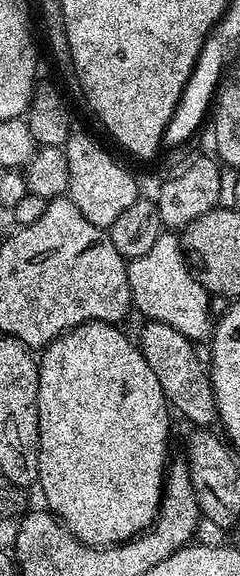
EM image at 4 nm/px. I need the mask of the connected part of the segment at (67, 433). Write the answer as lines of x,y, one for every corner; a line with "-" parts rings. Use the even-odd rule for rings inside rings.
85,322
76,328
60,335
55,342
50,343
41,351
38,362
38,455
40,468
38,469
37,485
42,486
42,494
46,497
45,505
51,514
67,526
80,541
88,546
116,546
119,542
126,542
135,538
154,525
158,516
158,507
162,505
162,487
168,473
166,466
166,449
170,446
170,414
166,396
156,380
152,368
148,368
148,360
144,360
135,339
130,338
124,331
118,330
117,325
108,322

